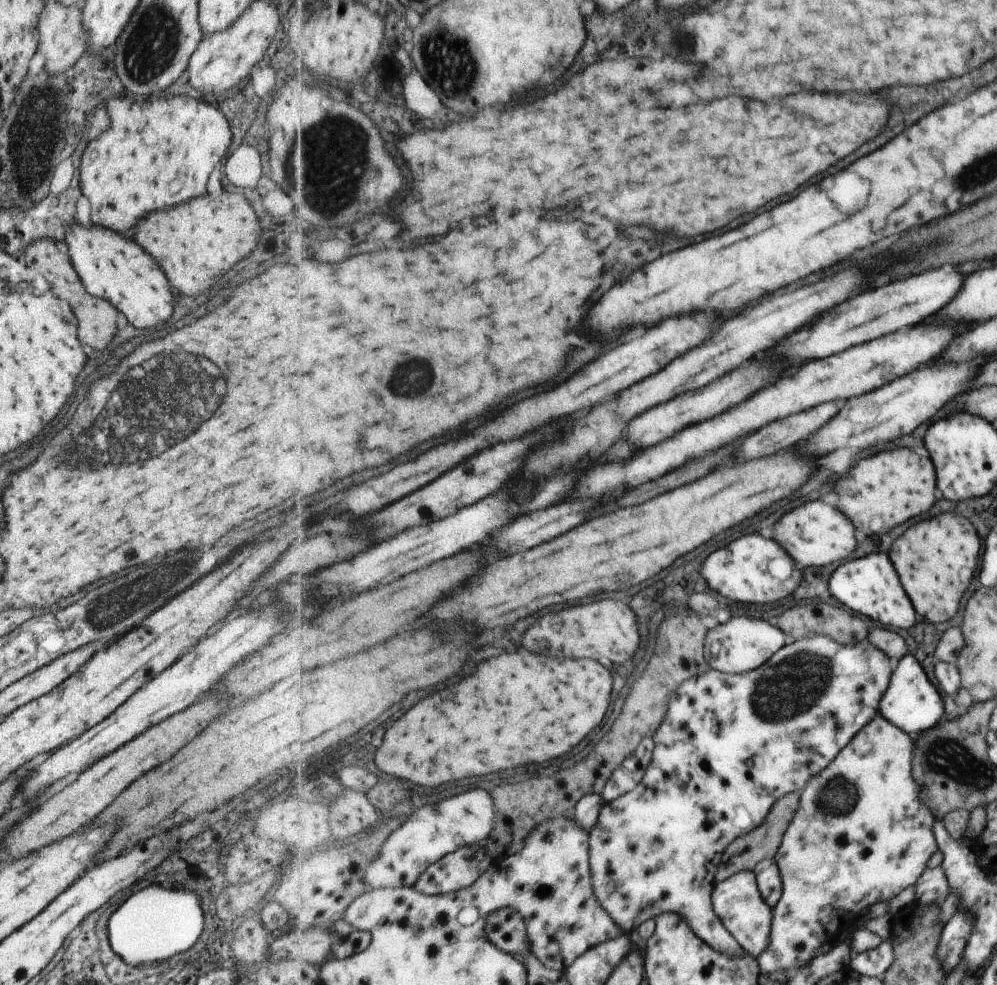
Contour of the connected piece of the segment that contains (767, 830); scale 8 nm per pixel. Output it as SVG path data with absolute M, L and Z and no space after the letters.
M801 793L789 794L787 798L783 798L783 802L779 802L779 806L775 806L775 810L771 810L771 816L765 818L765 822L758 828L755 828L749 834L737 838L723 852L723 855L714 865L716 872L714 873L715 883L723 882L727 878L731 878L733 874L742 872L743 870L755 871L755 868L766 859L776 859L776 855L782 846L787 828L791 825L791 820L795 818L795 814L799 811L801 802Z

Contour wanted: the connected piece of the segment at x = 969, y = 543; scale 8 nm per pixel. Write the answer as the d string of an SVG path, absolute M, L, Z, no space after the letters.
M941 514L931 520L921 520L919 524L911 526L899 540L895 540L891 548L891 560L895 566L899 566L899 574L903 574L903 586L907 586L907 594L911 594L911 600L915 602L915 608L921 616L925 616L931 622L947 622L951 616L959 612L959 600L961 592L969 586L969 580L973 578L973 572L977 568L977 554L979 554L979 540L975 534L975 528L969 520L957 516L957 514Z

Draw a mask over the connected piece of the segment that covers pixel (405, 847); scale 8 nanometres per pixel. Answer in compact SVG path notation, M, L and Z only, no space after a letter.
M475 788L429 805L423 805L386 842L380 855L367 867L368 890L413 887L423 872L456 850L483 843L493 832L497 818L497 803L487 790Z

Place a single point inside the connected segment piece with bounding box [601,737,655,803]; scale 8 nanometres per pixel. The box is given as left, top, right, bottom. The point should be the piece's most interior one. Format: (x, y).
(632, 772)

